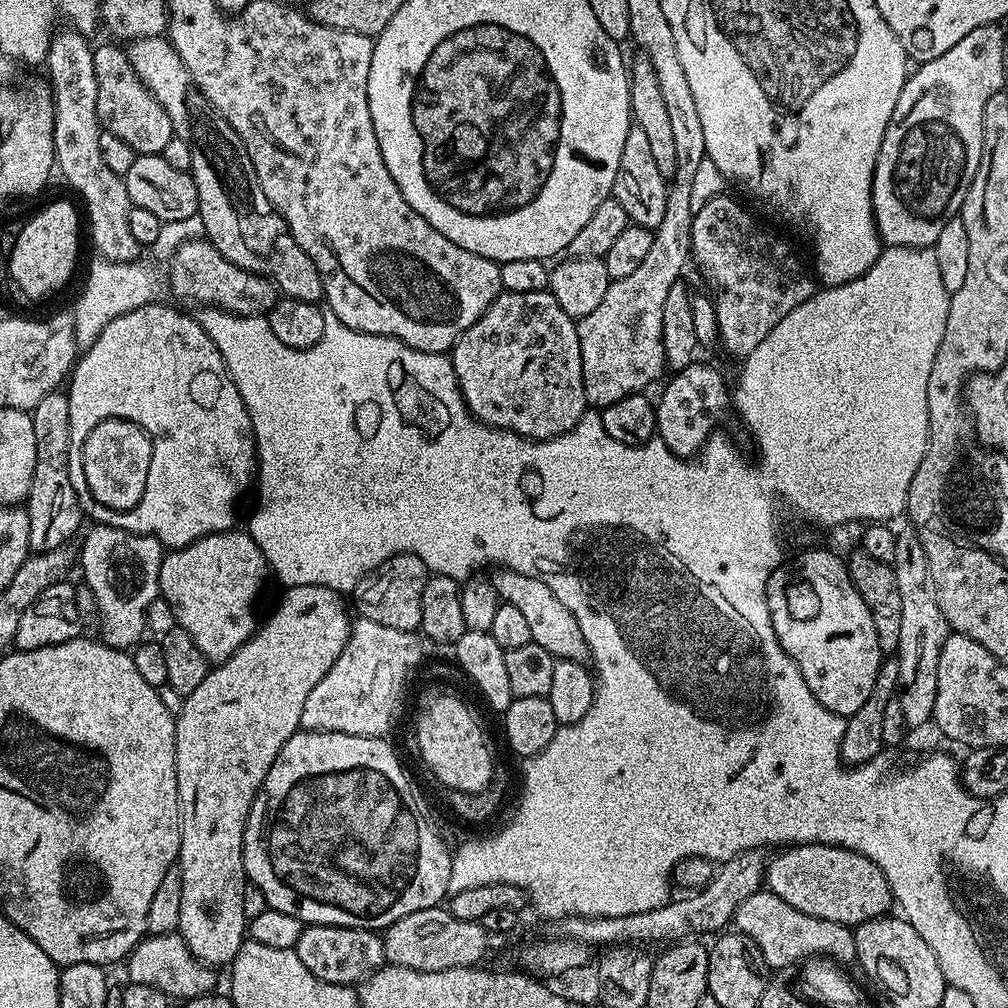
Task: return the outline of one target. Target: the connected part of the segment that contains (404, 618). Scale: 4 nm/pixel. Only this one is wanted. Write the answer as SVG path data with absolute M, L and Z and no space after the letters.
M403 552L394 558L386 558L382 566L370 570L370 574L363 576L355 586L359 615L370 622L390 626L390 630L416 632L422 622L422 590L426 590L429 575L422 558L414 554Z

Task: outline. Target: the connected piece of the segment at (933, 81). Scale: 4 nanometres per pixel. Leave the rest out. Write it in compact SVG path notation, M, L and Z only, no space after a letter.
M999 23L978 26L978 30L970 30L962 42L950 46L946 54L938 54L938 58L925 60L920 68L909 75L908 80L902 86L902 94L898 94L898 106L894 106L894 114L886 126L886 134L882 138L882 146L878 150L878 158L872 175L872 210L876 214L876 226L880 230L881 241L885 245L894 248L932 248L935 245L938 234L946 227L946 222L957 219L960 208L964 205L966 194L974 182L974 174L980 164L985 163L984 131L982 130L982 114L986 111L986 102L994 98L994 94L1001 91L1004 85L1004 32Z

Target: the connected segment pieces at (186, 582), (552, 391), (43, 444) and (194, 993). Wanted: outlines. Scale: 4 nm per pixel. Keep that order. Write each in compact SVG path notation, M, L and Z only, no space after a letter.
M247 531L210 534L165 555L160 596L169 603L179 628L194 638L194 646L213 665L223 664L243 646L258 627L256 603L270 569L258 542Z
M545 290L534 294L514 294L501 291L495 302L478 318L478 322L474 322L474 326L470 326L463 332L450 349L450 359L454 366L454 374L458 378L464 405L472 411L473 416L481 424L489 424L492 428L504 428L507 432L517 432L527 440L549 440L574 430L574 426L578 426L578 422L590 408L582 382L582 350L578 346L576 326L577 321L573 320L570 314L566 314L566 310L562 310L562 306L558 306L558 298L554 298L551 291Z
M67 391L46 394L46 398L31 409L30 415L34 422L34 482L30 482L26 507L30 518L28 550L35 554L65 547L69 543L67 540L76 531L81 531L82 509L70 482L70 402Z
M158 932L145 935L144 939L136 945L135 950L126 958L128 964L128 980L133 984L150 986L162 990L170 998L178 998L183 1002L193 1000L199 996L207 996L213 991L216 976L209 965L203 964L186 946L179 932Z

